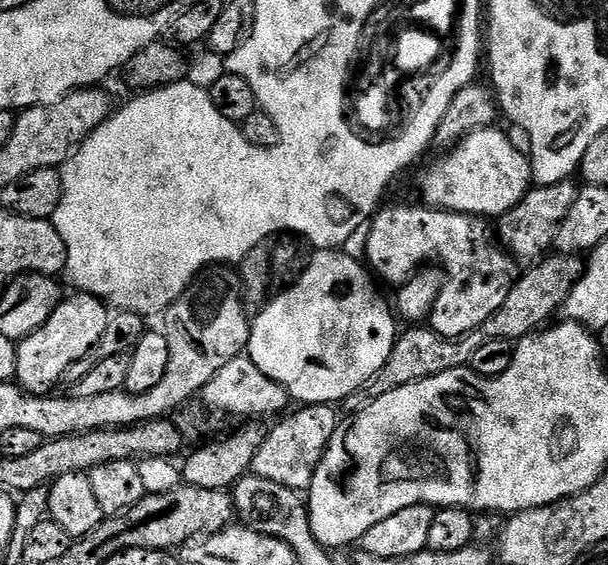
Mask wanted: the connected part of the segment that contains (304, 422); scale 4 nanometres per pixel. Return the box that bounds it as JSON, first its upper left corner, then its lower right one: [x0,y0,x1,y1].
[252,405,339,492]

